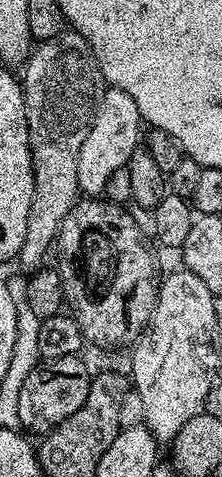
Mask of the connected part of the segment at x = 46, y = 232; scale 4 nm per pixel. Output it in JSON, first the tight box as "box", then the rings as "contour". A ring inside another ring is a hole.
{"box":[17,28,105,272],"contour":[[[67,28],[64,29],[62,34],[53,36],[53,40],[45,40],[38,43],[32,49],[30,58],[27,59],[25,65],[22,67],[23,74],[21,73],[21,81],[23,83],[23,99],[25,100],[25,120],[29,124],[29,145],[31,146],[31,167],[33,168],[33,204],[29,208],[29,224],[25,228],[25,244],[21,244],[19,253],[17,255],[17,262],[24,266],[24,271],[31,272],[36,268],[44,265],[43,257],[47,254],[47,249],[56,245],[59,237],[59,229],[65,220],[65,216],[76,204],[77,199],[80,197],[81,191],[77,184],[77,152],[81,148],[81,144],[85,144],[85,136],[89,132],[89,128],[93,124],[95,114],[99,111],[99,101],[103,97],[105,83],[103,81],[103,73],[99,67],[99,61],[91,54],[89,44],[85,41],[79,33],[75,30]]]}

